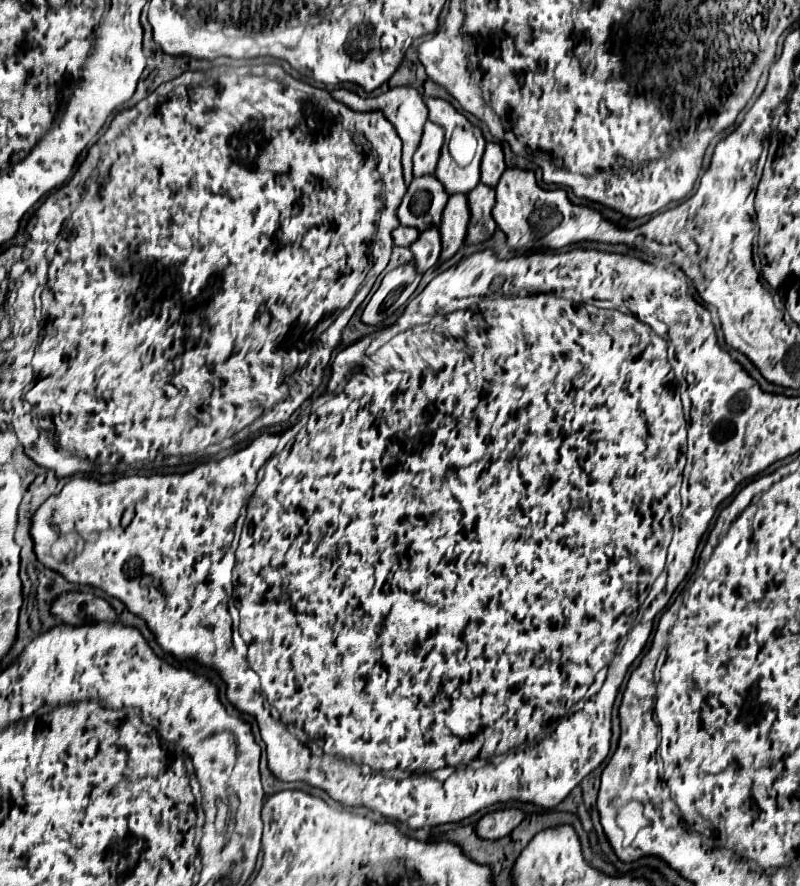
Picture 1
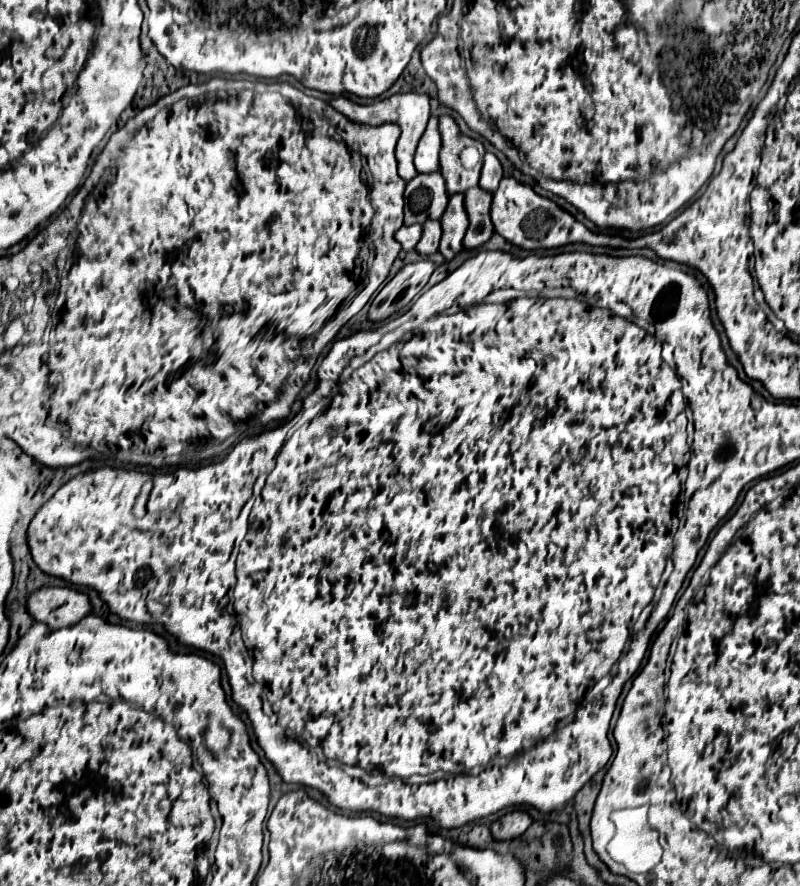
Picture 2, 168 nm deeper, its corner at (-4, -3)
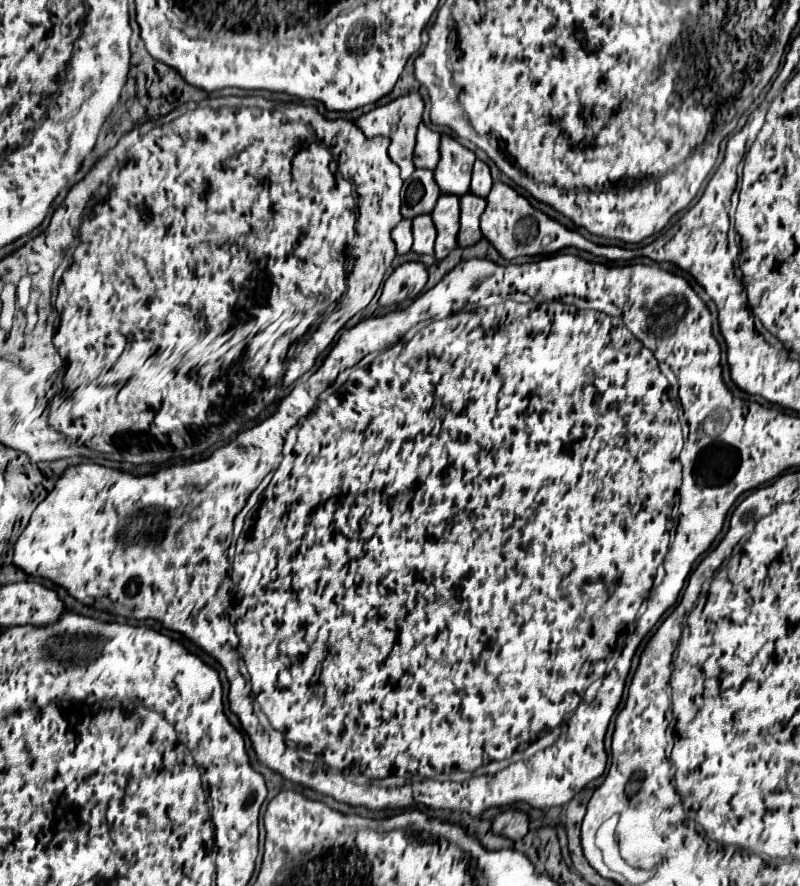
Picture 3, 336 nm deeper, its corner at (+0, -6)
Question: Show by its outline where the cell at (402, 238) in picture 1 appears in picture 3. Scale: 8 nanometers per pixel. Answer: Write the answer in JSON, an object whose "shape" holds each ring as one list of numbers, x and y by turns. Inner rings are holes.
{"shape":[[400,221,392,231,392,239,394,239,396,251,400,255,408,253,412,249,412,241,414,241,414,237,412,237,412,221]]}

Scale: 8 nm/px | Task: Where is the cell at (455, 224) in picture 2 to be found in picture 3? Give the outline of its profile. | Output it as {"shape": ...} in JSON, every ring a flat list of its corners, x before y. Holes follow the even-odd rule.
{"shape":[[440,195,436,209,432,211,436,223,436,259,442,261,450,251,456,249,456,235,460,227,460,207,456,195]]}

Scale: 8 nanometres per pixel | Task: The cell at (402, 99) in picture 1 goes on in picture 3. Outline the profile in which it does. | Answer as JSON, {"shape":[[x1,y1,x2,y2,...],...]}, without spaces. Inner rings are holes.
{"shape":[[410,93,410,95,404,95,404,97,398,97,382,107,376,107,364,115,360,115,356,119,356,125,362,129,362,133,366,137,376,137,376,135,386,135,390,139,394,139,390,143,390,149,388,149,388,155,390,159,402,169,400,177,402,179,408,179,412,173,414,173,414,163,412,163,412,153,414,153,414,145,416,145,416,129,422,121,422,113,424,113,424,101,418,93]]}

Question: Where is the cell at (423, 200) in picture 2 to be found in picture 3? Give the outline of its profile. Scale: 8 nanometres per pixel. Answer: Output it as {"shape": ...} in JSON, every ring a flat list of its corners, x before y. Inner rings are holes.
{"shape":[[416,169,412,177,404,183,402,217,414,219,418,215,432,213,438,197,440,197,440,189,436,187,434,173,428,169]]}

